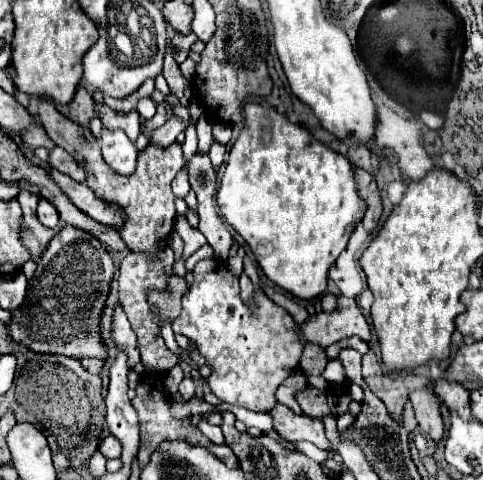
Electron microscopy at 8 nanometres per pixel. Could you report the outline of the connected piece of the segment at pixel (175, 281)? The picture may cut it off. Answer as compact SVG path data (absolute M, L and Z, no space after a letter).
M171 277L165 291L149 291L149 301L159 309L159 317L177 317L181 313L181 297L187 291L185 279Z

